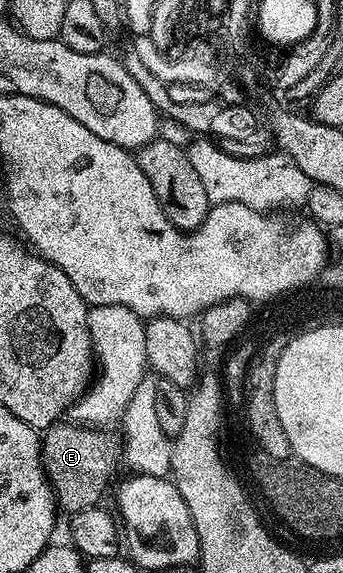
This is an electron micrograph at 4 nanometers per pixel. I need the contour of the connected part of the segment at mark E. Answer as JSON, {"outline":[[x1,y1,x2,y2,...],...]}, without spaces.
{"outline":[[63,419,42,430,43,469,55,493,55,503,64,514,85,511,102,502,103,492,124,460,122,440,103,427,72,423]]}

